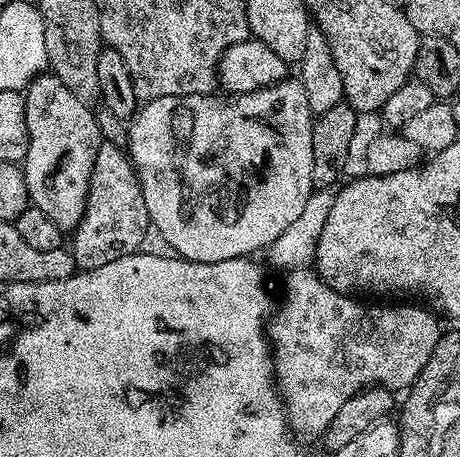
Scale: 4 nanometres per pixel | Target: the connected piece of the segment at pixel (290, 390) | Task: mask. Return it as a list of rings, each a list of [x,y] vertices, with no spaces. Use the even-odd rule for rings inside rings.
[[[292,269],[286,272],[284,279],[287,280],[283,283],[283,300],[280,303],[278,300],[277,306],[273,311],[273,322],[269,327],[269,346],[273,356],[273,378],[279,398],[283,400],[283,410],[287,413],[287,425],[296,436],[322,436],[329,425],[329,421],[333,421],[333,417],[341,410],[341,405],[345,405],[345,401],[349,401],[349,397],[353,397],[358,391],[363,390],[365,387],[382,385],[392,393],[399,393],[399,390],[402,392],[404,389],[410,388],[411,384],[414,383],[415,379],[421,373],[421,369],[425,369],[425,361],[429,361],[429,353],[433,353],[433,345],[437,345],[441,334],[441,326],[439,327],[441,319],[436,312],[423,305],[414,307],[411,304],[414,302],[411,301],[403,301],[400,307],[382,307],[379,303],[358,303],[355,297],[352,297],[350,294],[333,290],[319,276],[318,270],[315,269]]]

